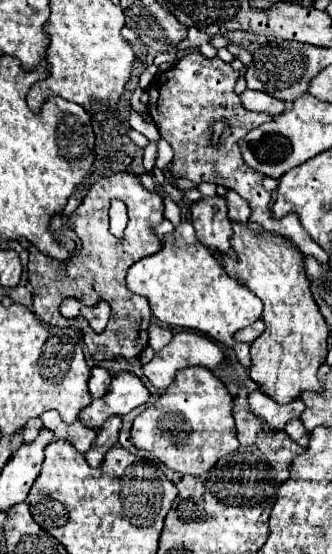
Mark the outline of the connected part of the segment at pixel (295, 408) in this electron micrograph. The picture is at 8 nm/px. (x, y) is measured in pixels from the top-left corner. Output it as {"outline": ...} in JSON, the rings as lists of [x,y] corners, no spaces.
{"outline":[[[254,389],[248,395],[248,403],[250,403],[250,411],[258,415],[266,423],[268,429],[284,429],[284,425],[290,419],[300,417],[300,413],[306,409],[302,399],[278,405],[274,399],[270,399],[270,395],[266,395],[260,389]]]}

